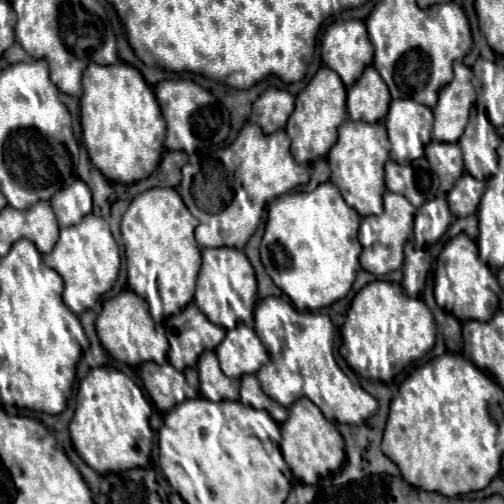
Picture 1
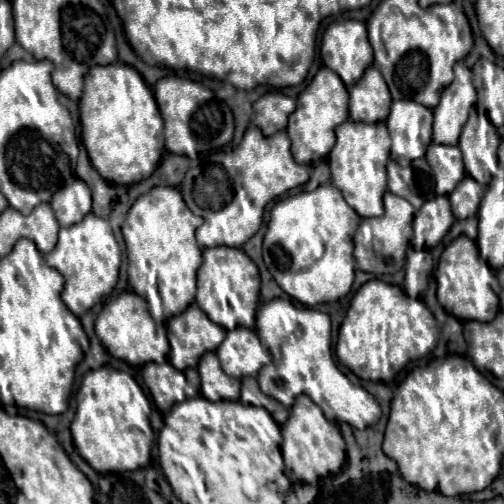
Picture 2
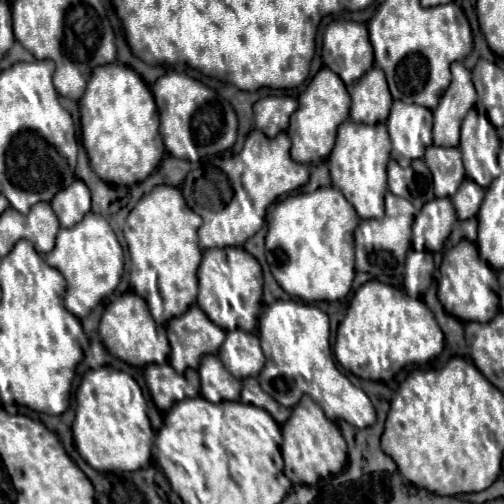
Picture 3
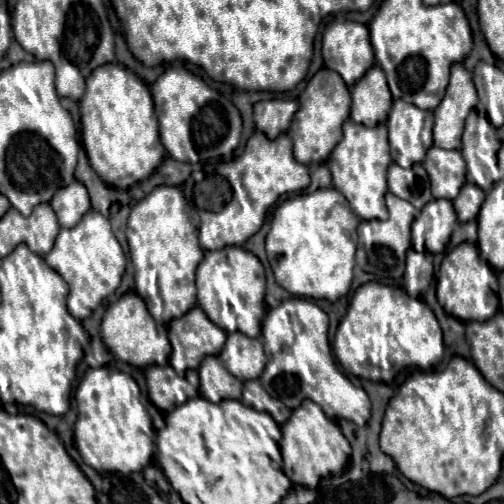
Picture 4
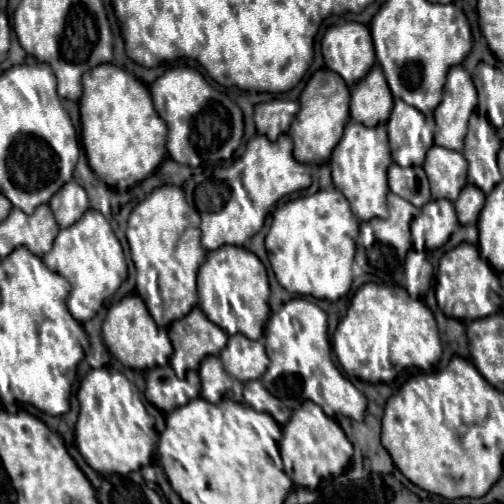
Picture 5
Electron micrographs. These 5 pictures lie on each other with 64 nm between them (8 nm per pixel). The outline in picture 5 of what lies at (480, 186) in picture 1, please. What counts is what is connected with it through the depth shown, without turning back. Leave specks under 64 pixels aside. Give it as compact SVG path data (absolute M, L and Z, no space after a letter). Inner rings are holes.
M464 186L458 200L454 202L460 224L476 224L482 208L484 208L484 192L476 186Z

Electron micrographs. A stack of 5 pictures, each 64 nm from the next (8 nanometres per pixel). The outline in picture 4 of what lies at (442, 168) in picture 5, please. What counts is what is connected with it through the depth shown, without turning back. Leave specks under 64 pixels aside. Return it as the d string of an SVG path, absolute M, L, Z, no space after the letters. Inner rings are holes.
M432 146L426 152L424 168L430 176L434 198L454 200L466 182L466 162L458 150Z

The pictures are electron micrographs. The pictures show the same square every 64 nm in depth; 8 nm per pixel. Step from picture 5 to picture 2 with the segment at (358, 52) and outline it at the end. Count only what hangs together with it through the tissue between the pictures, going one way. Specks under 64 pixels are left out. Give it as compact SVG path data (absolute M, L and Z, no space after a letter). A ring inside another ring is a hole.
M358 20L335 21L324 32L320 46L322 62L350 88L372 64L372 46L366 24Z

